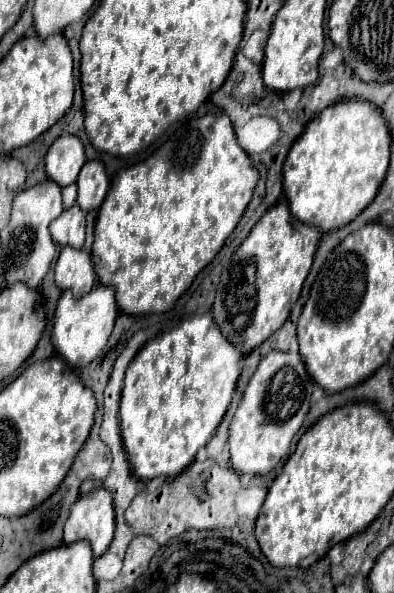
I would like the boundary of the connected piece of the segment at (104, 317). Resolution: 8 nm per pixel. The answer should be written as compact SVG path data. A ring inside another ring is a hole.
M102 284L94 286L86 296L74 298L72 292L62 292L58 300L58 308L54 314L54 330L52 330L52 344L56 352L72 366L84 368L90 364L106 346L114 322L118 316L118 306L114 304L114 288L106 288Z

